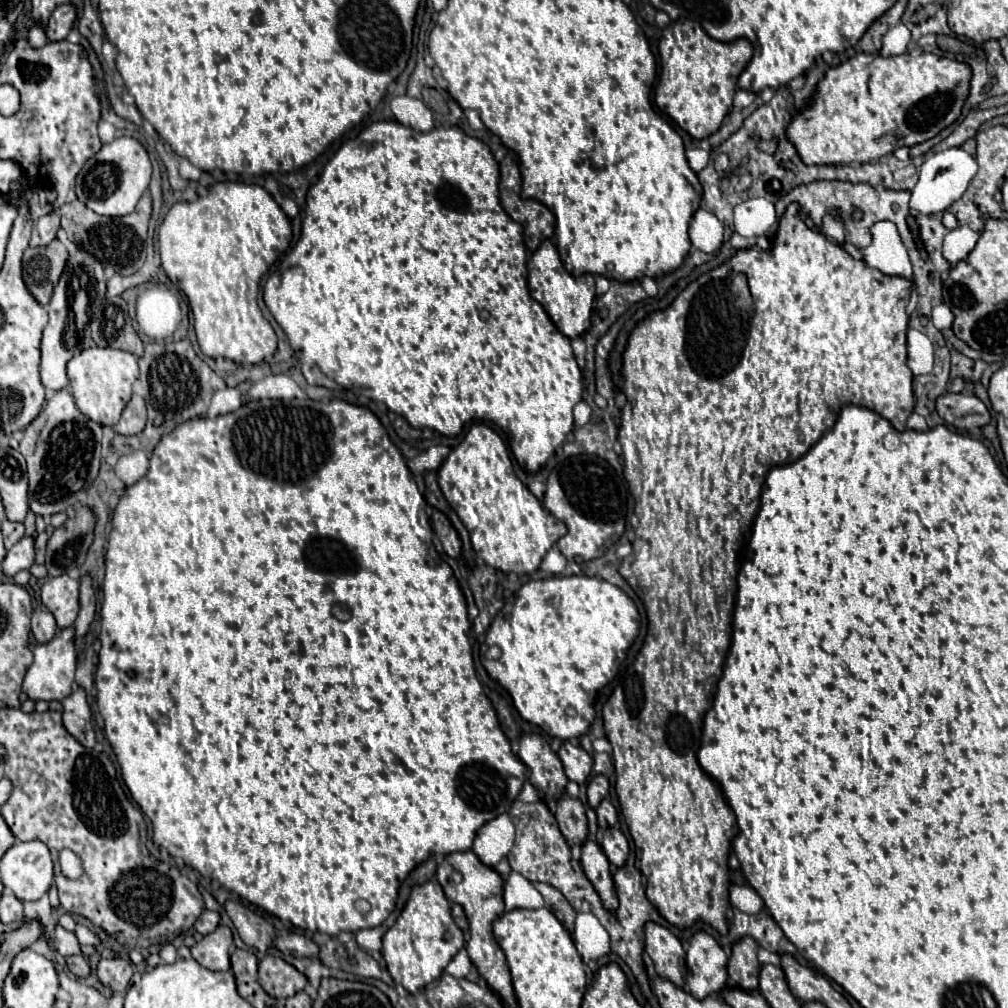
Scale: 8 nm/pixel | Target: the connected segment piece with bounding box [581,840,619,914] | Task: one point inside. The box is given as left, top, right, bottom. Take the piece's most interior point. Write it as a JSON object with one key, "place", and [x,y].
{"place":[595,865]}

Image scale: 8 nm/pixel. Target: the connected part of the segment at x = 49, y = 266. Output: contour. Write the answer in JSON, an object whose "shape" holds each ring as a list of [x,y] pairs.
{"shape":[[[53,240],[49,246],[43,246],[43,248],[25,250],[23,282],[31,292],[31,296],[41,306],[49,304],[53,288],[65,270],[67,258],[69,258],[69,252],[59,240]]]}

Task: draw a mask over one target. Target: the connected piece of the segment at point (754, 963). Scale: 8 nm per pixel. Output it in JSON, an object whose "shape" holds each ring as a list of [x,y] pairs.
{"shape":[[[743,936],[733,944],[733,952],[727,962],[729,986],[743,990],[759,988],[759,966],[757,942],[751,936]]]}

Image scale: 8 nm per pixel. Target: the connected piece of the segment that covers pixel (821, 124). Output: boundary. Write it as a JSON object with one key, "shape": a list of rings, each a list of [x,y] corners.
{"shape":[[[857,54],[847,62],[829,68],[825,78],[819,80],[815,96],[809,104],[805,104],[787,126],[787,140],[795,146],[799,158],[811,164],[863,164],[873,162],[875,158],[887,156],[895,152],[899,146],[915,146],[939,134],[943,128],[951,126],[963,108],[963,102],[969,94],[971,70],[963,66],[963,62],[949,60],[945,56],[935,54],[901,54],[901,56],[875,56],[867,58],[865,54]]]}

